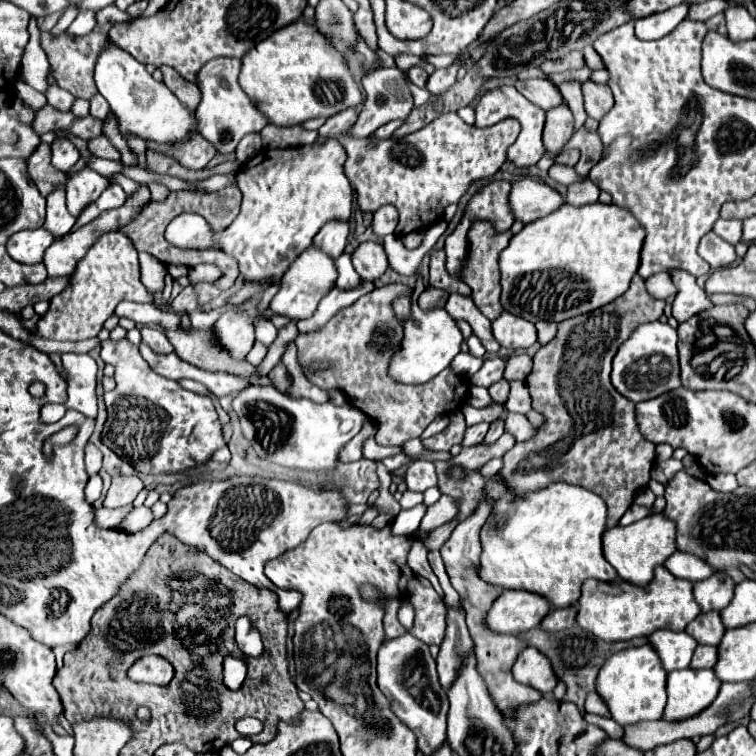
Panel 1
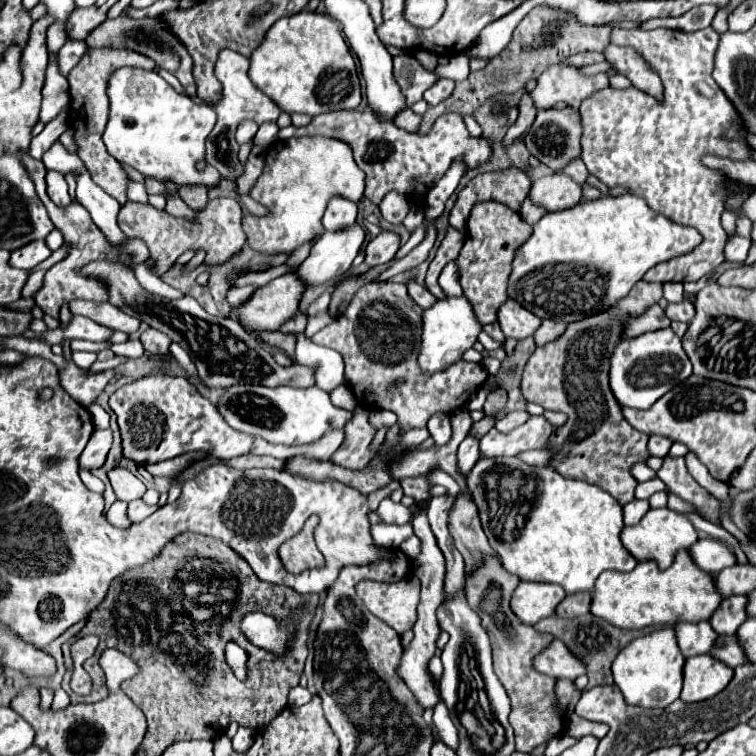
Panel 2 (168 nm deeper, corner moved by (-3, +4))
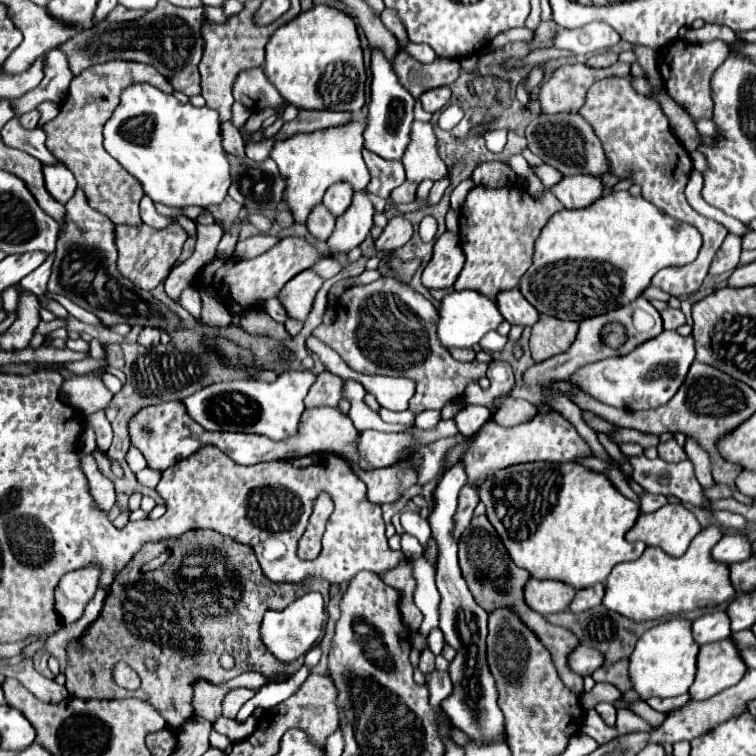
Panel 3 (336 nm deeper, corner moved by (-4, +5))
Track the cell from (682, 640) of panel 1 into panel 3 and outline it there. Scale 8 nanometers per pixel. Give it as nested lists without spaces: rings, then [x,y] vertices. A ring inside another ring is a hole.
[[[716,610],[716,612],[696,618],[694,626],[692,626],[692,634],[700,646],[728,638],[732,634],[732,630],[730,630],[730,618],[728,618],[726,610]]]

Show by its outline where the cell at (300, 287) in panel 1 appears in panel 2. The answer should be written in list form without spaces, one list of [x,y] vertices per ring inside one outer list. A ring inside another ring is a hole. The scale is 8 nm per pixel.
[[[361,225],[333,233],[325,231],[311,247],[309,257],[295,271],[297,277],[305,281],[305,287],[323,285],[325,281],[337,281],[349,271],[363,239],[365,231]]]

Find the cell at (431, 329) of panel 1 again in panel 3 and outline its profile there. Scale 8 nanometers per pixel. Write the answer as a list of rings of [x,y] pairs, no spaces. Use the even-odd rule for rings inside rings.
[[[462,290],[462,292],[448,294],[442,300],[442,308],[438,312],[440,312],[438,338],[440,338],[442,346],[446,346],[446,348],[450,348],[450,346],[472,348],[482,340],[482,336],[486,332],[496,330],[500,326],[500,322],[504,320],[498,310],[498,304],[494,300],[488,300],[484,294],[474,292],[474,290]]]

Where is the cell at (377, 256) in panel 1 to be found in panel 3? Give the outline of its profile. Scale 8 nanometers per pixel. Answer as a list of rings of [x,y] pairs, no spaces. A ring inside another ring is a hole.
[[[394,216],[380,238],[376,240],[376,250],[378,252],[392,252],[402,248],[410,238],[412,238],[412,224],[404,216]]]

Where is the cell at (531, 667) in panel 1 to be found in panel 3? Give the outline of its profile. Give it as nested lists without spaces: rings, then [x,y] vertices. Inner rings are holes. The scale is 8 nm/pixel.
[[[578,646],[572,654],[570,654],[570,666],[574,672],[578,672],[580,676],[590,676],[596,668],[600,668],[604,664],[604,658],[598,650],[588,648],[588,646]]]

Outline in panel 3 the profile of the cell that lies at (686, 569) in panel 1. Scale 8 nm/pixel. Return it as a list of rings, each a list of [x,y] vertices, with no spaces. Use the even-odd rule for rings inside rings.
[[[726,534],[712,550],[714,560],[734,564],[752,556],[752,542],[744,534]]]

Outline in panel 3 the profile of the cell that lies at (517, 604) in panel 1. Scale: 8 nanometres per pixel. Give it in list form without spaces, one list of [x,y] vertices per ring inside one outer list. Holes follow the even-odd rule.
[[[530,578],[526,584],[526,604],[532,610],[538,610],[542,616],[550,616],[554,612],[566,610],[574,594],[576,590],[572,586],[566,586],[564,582]]]

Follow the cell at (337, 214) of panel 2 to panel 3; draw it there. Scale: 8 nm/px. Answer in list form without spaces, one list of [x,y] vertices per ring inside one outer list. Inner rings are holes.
[[[336,182],[334,186],[330,186],[330,190],[326,190],[322,204],[334,214],[340,216],[346,212],[346,206],[350,206],[352,202],[352,186],[348,182]]]

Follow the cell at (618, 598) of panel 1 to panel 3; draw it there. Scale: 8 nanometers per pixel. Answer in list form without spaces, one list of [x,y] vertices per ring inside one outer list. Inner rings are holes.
[[[708,524],[706,528],[700,530],[700,534],[692,540],[686,554],[680,558],[668,556],[662,548],[648,546],[638,560],[614,566],[614,570],[606,578],[604,604],[610,610],[634,622],[644,622],[662,616],[690,612],[696,608],[714,608],[722,602],[728,602],[736,594],[728,578],[730,566],[716,562],[710,554],[720,538],[722,528],[716,524]]]

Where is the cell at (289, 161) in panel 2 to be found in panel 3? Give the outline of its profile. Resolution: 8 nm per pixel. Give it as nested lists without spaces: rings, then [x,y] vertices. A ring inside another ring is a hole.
[[[358,116],[342,126],[332,126],[308,134],[294,134],[286,140],[274,142],[270,156],[278,164],[280,174],[286,178],[284,198],[288,200],[296,222],[306,222],[310,210],[318,202],[322,202],[322,196],[330,184],[350,182],[354,190],[362,190],[368,186],[370,174],[362,158],[364,130],[366,130],[366,118]]]

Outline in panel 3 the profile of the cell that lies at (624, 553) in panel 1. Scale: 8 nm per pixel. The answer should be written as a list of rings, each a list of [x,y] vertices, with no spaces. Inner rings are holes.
[[[666,504],[652,514],[640,514],[626,540],[642,540],[648,546],[662,548],[670,556],[682,556],[700,530],[702,526],[686,506]]]

